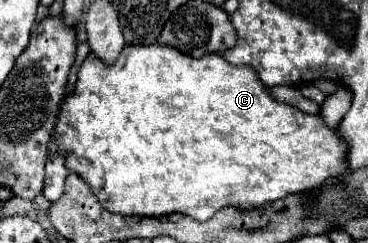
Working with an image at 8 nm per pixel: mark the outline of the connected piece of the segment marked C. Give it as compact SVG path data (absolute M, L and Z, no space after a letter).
M127 44L115 64L107 64L95 54L89 54L79 66L75 90L63 96L59 116L55 122L53 140L57 144L57 150L65 156L67 170L79 174L89 184L89 188L95 192L97 200L105 210L121 216L167 216L179 212L183 216L191 216L193 220L209 220L223 206L231 204L243 210L263 206L265 202L275 202L289 194L313 190L321 186L327 178L345 172L345 144L337 138L337 132L329 130L319 116L305 114L295 106L271 98L265 92L263 82L251 68L237 68L229 64L221 54L205 54L203 58L197 60L191 58L189 54L181 54L179 50L163 44Z

